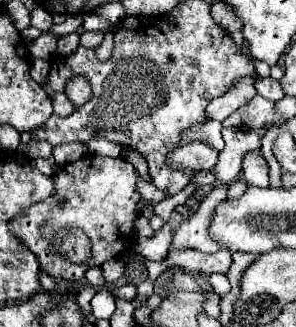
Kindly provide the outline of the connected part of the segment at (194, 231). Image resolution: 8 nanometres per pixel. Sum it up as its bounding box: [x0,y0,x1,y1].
[170,186,226,252]

